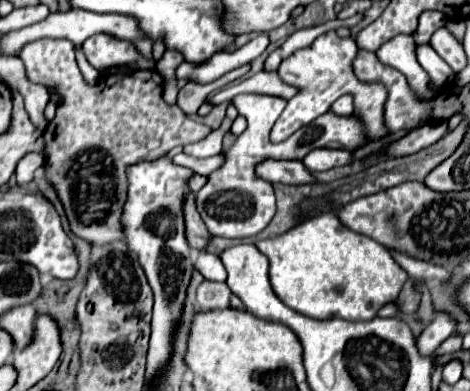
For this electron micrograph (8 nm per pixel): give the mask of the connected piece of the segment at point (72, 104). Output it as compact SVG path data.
M36 40L34 44L28 44L22 50L22 62L26 66L26 74L30 76L30 80L40 82L44 86L50 88L50 92L54 92L56 96L60 96L60 104L56 108L56 116L54 120L48 124L46 132L44 132L44 176L46 182L50 182L64 206L66 218L70 222L70 230L90 242L90 244L104 244L110 240L118 240L122 238L122 212L124 212L124 202L126 202L126 192L128 192L128 178L126 178L126 168L138 162L152 162L158 160L162 156L166 156L174 146L186 146L192 142L202 140L204 136L208 136L210 128L192 120L192 114L196 114L196 110L204 104L204 100L220 90L222 86L242 78L244 74L248 74L250 64L244 64L228 74L224 74L222 78L210 82L210 84L196 84L196 82L188 82L186 86L180 88L178 92L178 106L186 112L182 112L178 106L170 106L164 102L162 98L162 90L164 90L164 78L160 76L158 70L136 70L132 74L110 74L110 76L102 76L98 78L94 84L88 84L76 64L76 56L74 56L74 44L70 44L68 40Z

